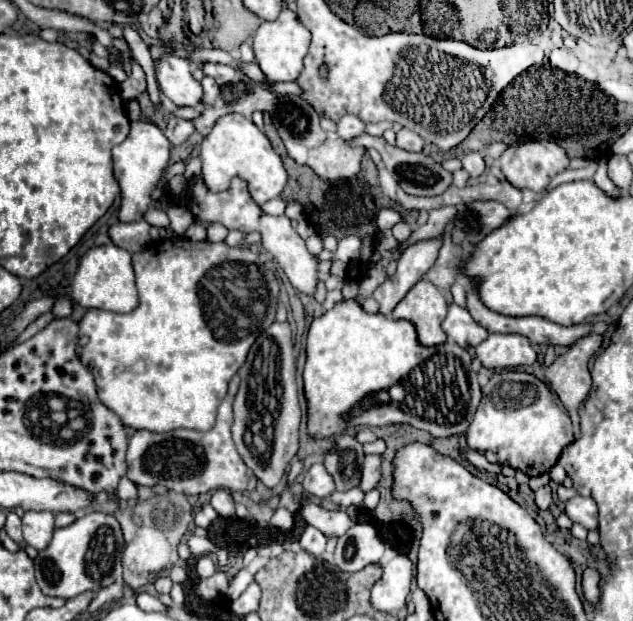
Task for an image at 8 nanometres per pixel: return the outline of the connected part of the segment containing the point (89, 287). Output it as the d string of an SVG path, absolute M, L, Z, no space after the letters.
M100 245L88 249L78 263L76 275L72 279L72 297L84 309L106 309L114 313L128 313L138 305L138 291L134 285L132 257L126 249L116 245Z

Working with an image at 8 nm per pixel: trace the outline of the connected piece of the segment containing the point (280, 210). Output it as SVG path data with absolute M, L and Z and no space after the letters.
M278 197L278 199L272 199L272 201L264 203L264 205L262 205L262 211L264 211L266 215L284 215L286 203L288 203L288 201L284 201L284 199Z

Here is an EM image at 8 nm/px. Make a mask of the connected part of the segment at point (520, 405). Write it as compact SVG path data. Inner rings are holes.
M496 371L492 375L482 389L482 401L466 437L468 447L474 451L494 451L502 463L528 475L548 473L562 449L574 441L572 421L568 413L556 405L552 391L534 375L518 371Z

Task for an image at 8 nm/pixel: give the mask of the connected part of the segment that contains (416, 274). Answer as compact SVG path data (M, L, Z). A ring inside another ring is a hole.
M442 235L418 241L400 255L396 273L372 293L372 297L380 303L382 315L390 315L392 309L400 303L400 299L418 283L418 279L424 279L426 271L434 265L438 257L440 245Z

